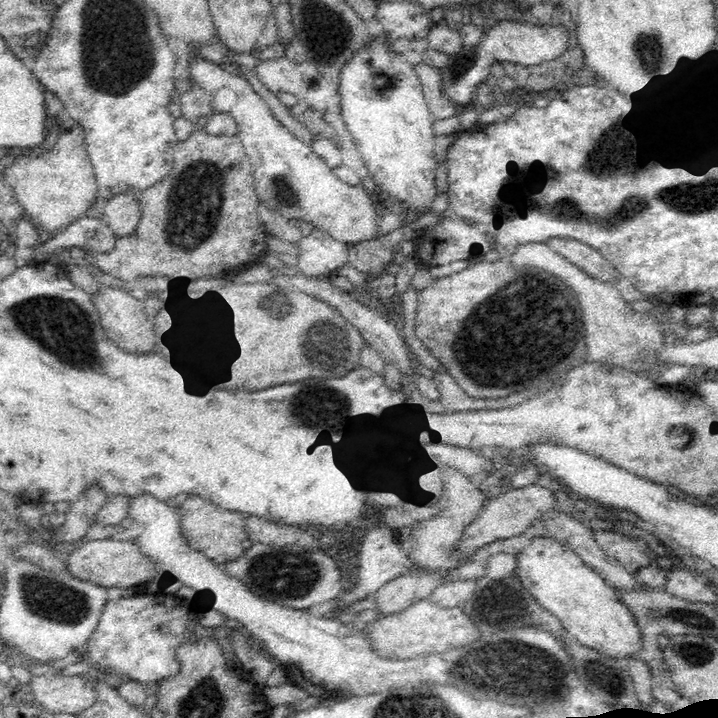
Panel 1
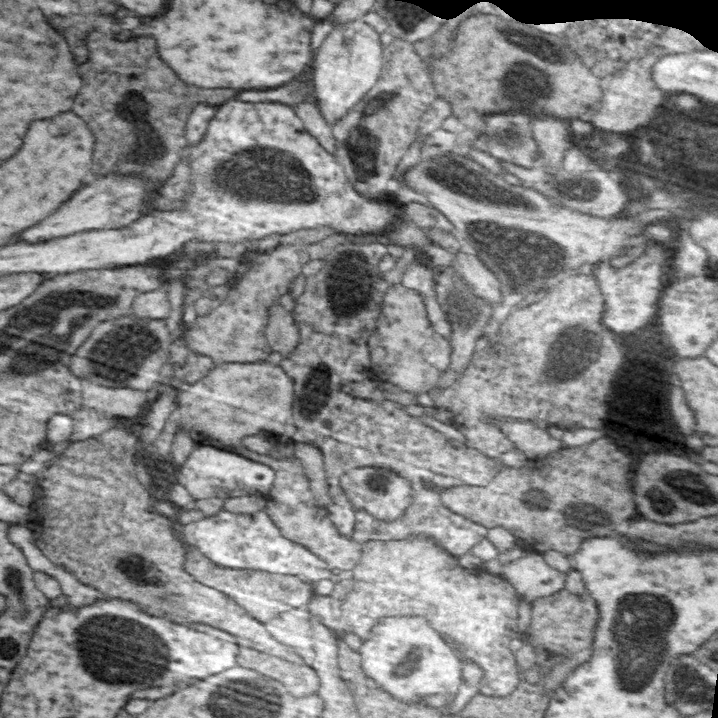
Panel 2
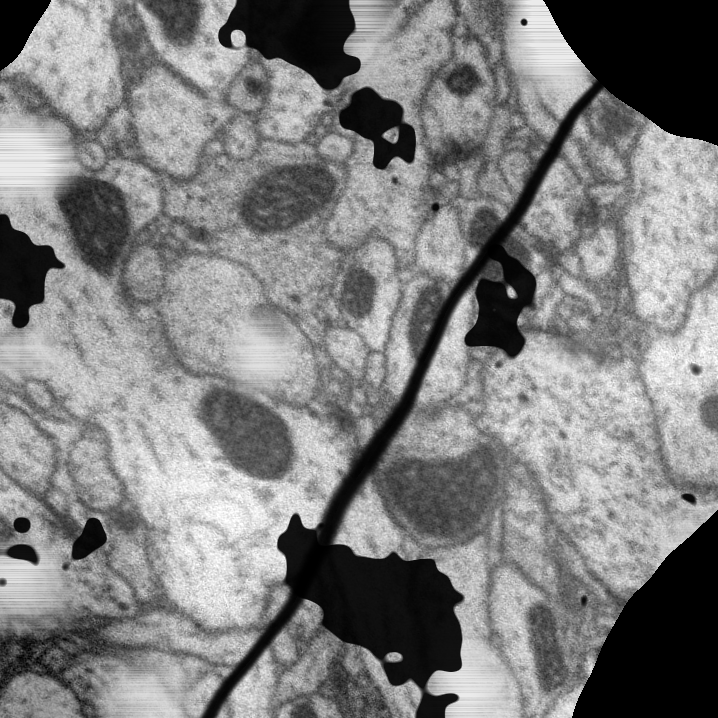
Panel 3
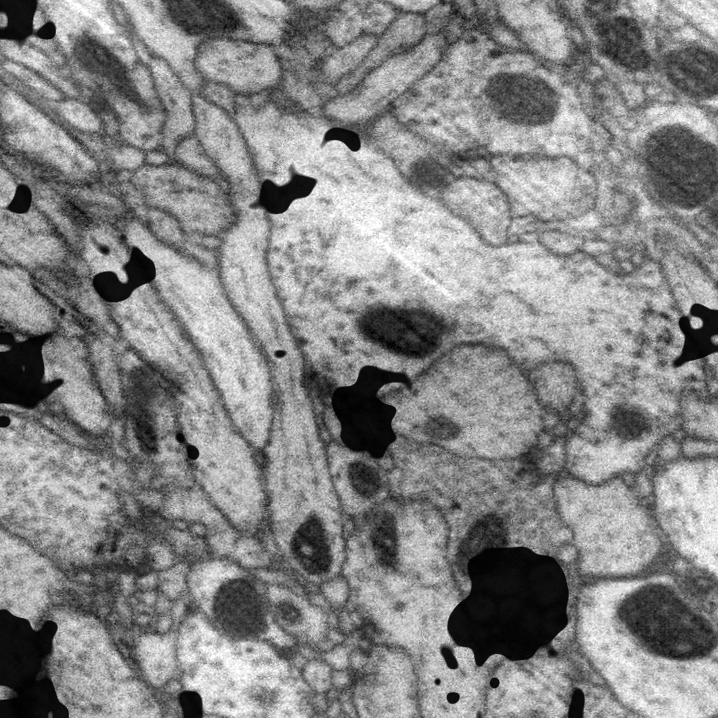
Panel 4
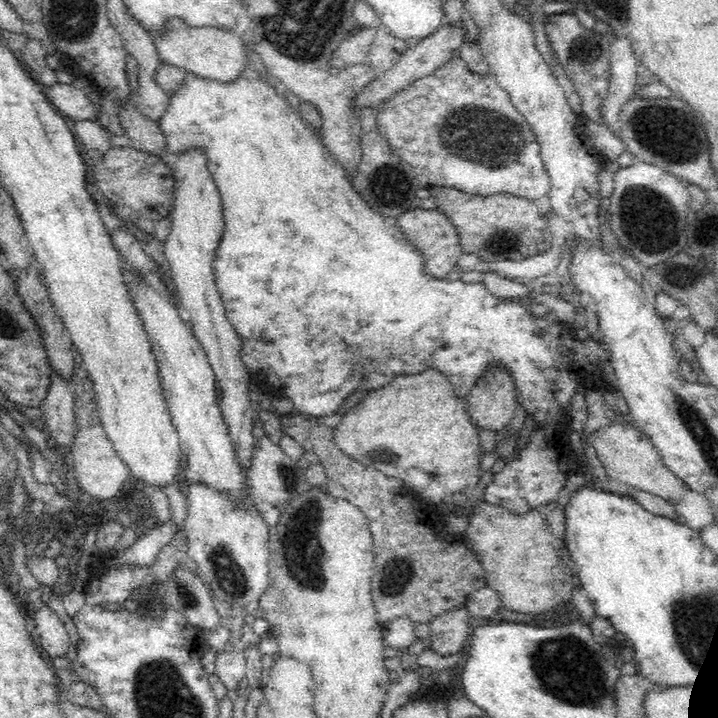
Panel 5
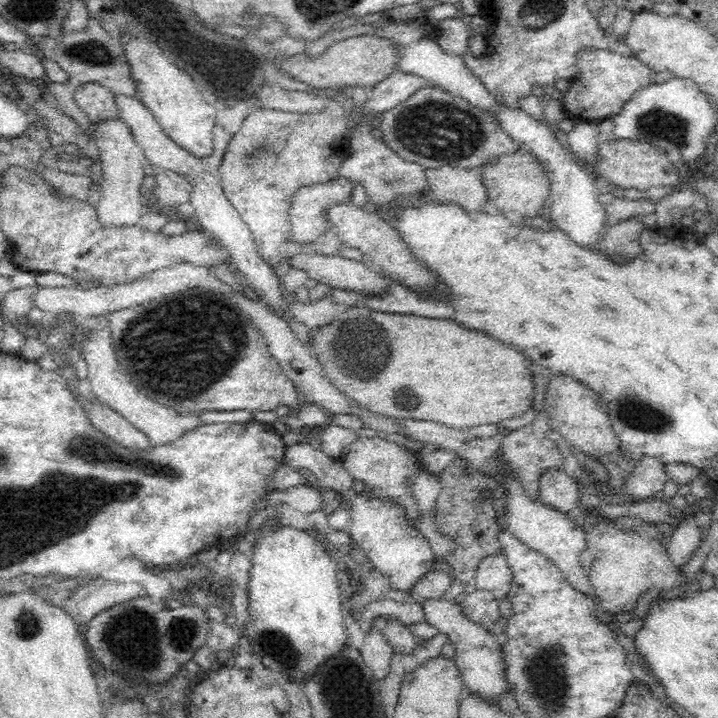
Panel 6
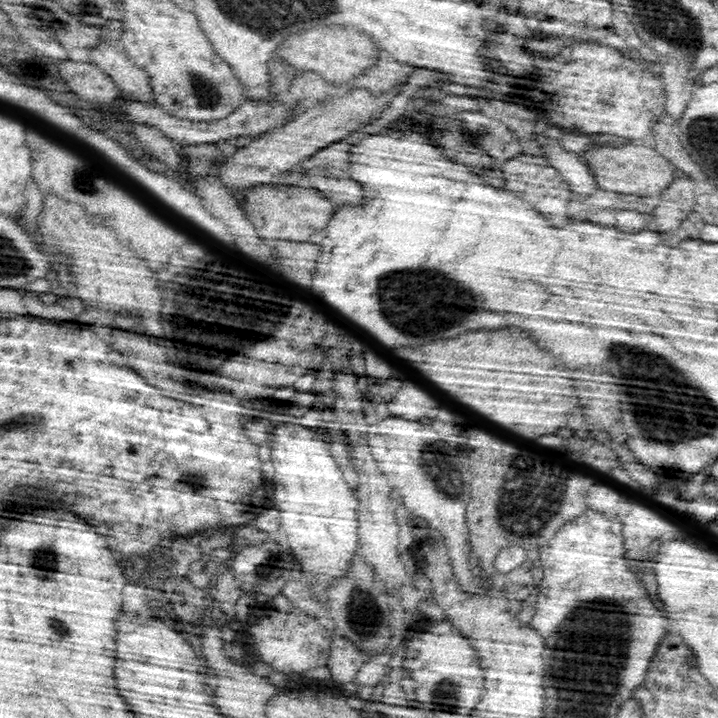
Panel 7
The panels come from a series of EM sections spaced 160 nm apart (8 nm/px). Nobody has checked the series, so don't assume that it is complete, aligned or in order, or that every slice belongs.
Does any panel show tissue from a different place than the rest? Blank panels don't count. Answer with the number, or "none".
2

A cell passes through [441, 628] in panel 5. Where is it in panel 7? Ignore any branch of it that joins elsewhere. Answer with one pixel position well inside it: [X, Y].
[604, 498]

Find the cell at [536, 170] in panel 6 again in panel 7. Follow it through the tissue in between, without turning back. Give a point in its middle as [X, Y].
[533, 178]

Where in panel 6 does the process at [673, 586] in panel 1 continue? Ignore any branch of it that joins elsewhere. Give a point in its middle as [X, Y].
[16, 63]

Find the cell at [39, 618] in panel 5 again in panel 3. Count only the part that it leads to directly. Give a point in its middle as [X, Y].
[599, 252]

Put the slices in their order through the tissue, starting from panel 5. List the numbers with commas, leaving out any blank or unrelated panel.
5, 4, 3, 7, 1, 6

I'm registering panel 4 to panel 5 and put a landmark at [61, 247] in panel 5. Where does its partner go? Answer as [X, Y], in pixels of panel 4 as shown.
[103, 266]

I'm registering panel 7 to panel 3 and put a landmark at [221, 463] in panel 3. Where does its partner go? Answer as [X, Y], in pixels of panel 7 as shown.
[437, 265]

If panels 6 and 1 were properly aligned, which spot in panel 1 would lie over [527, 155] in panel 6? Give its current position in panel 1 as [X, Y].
[195, 560]

